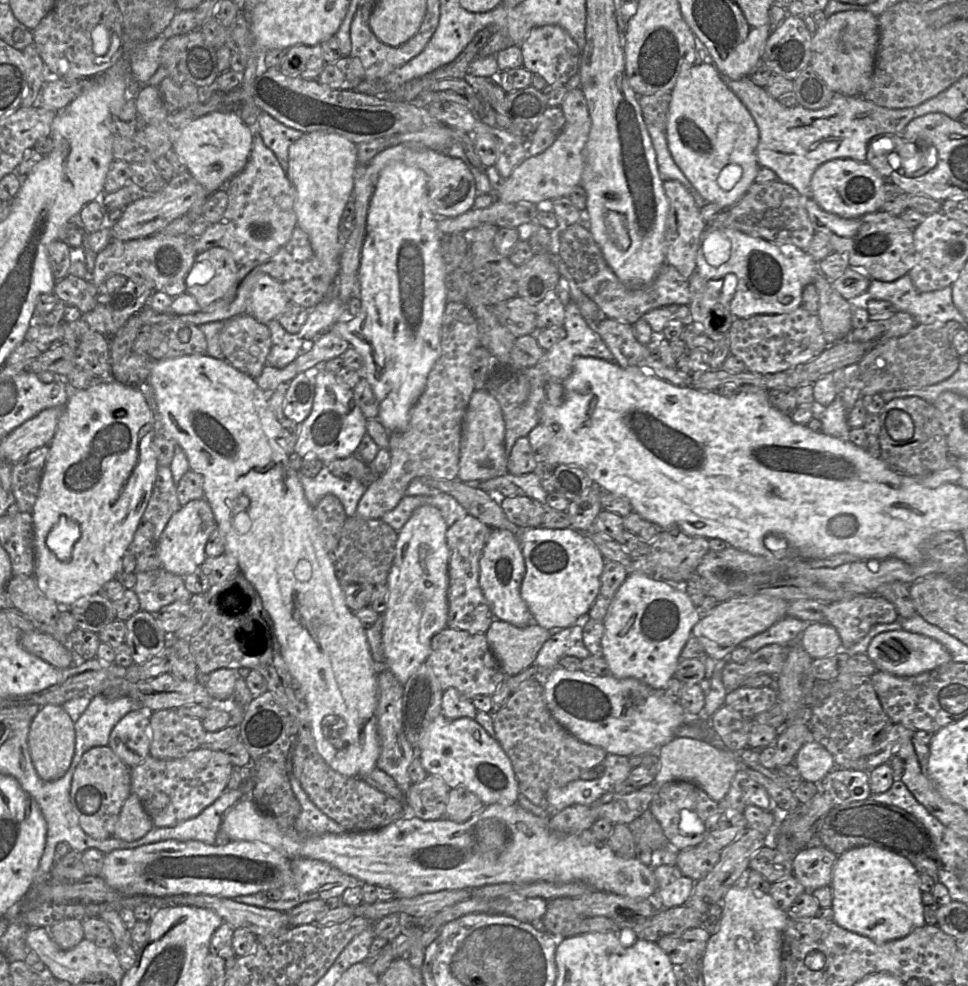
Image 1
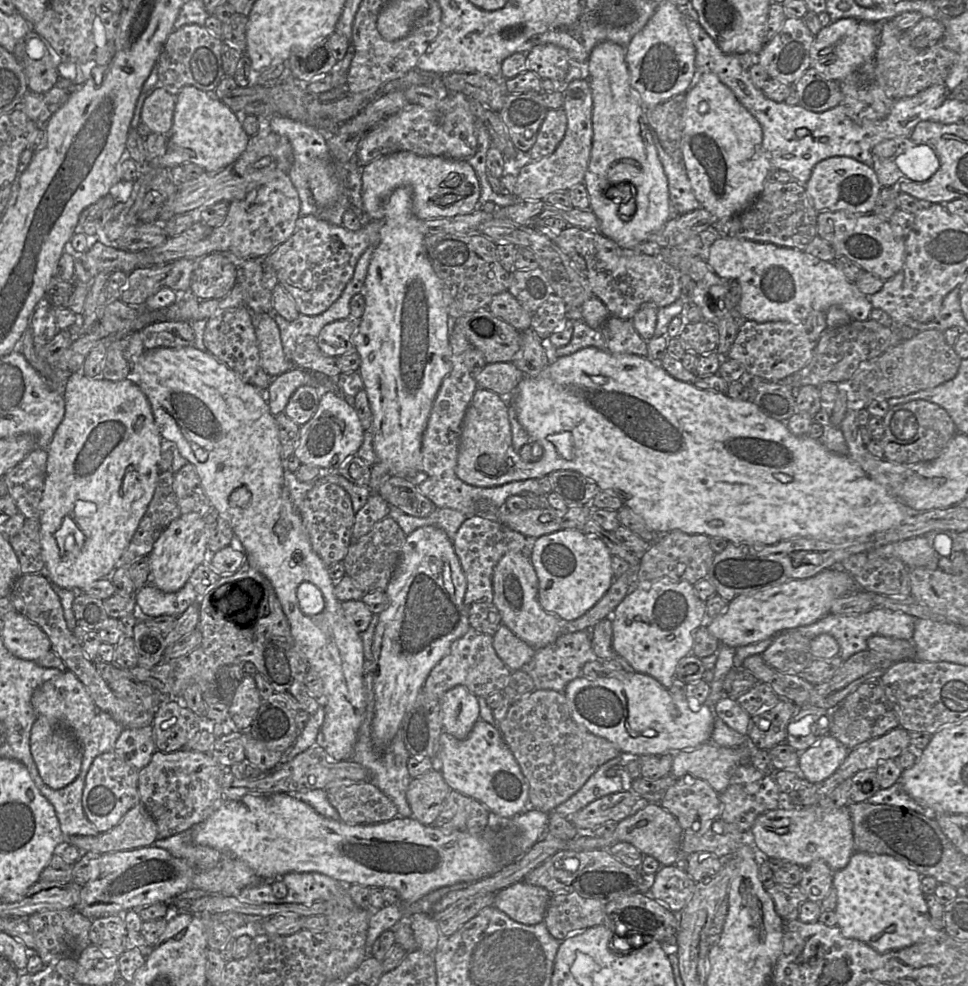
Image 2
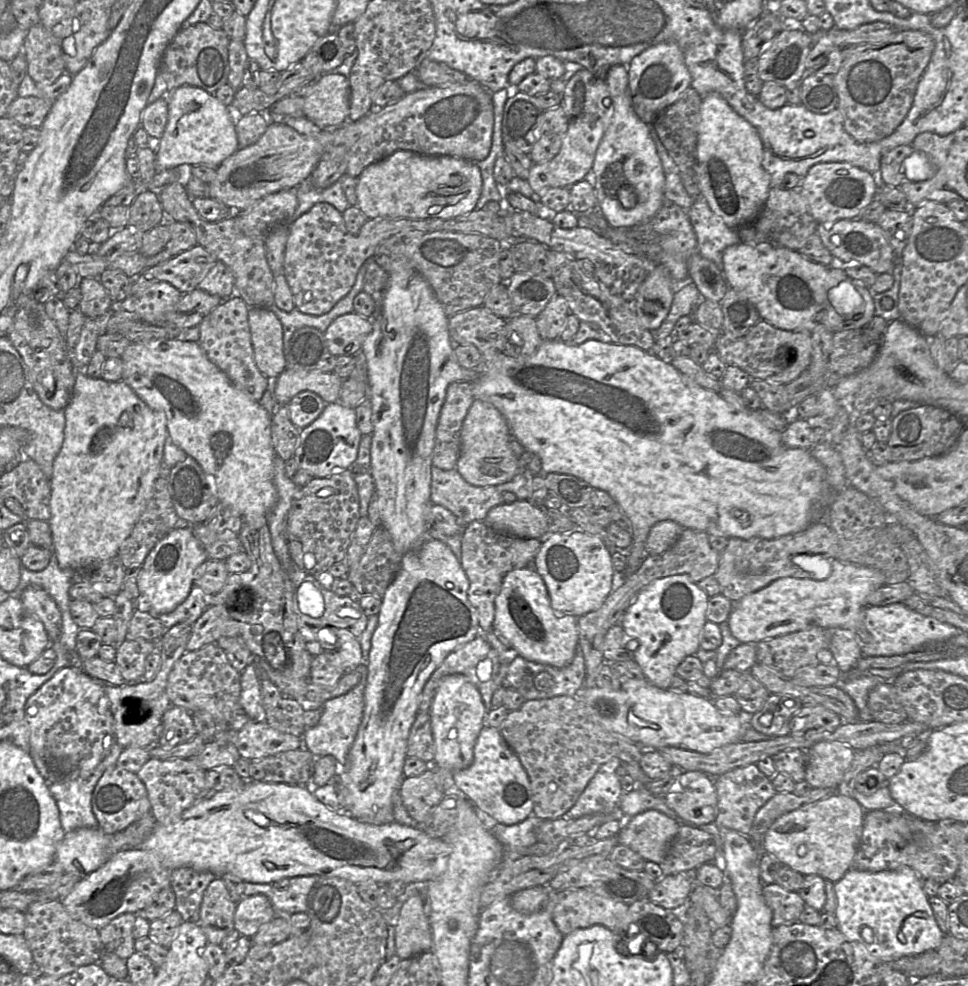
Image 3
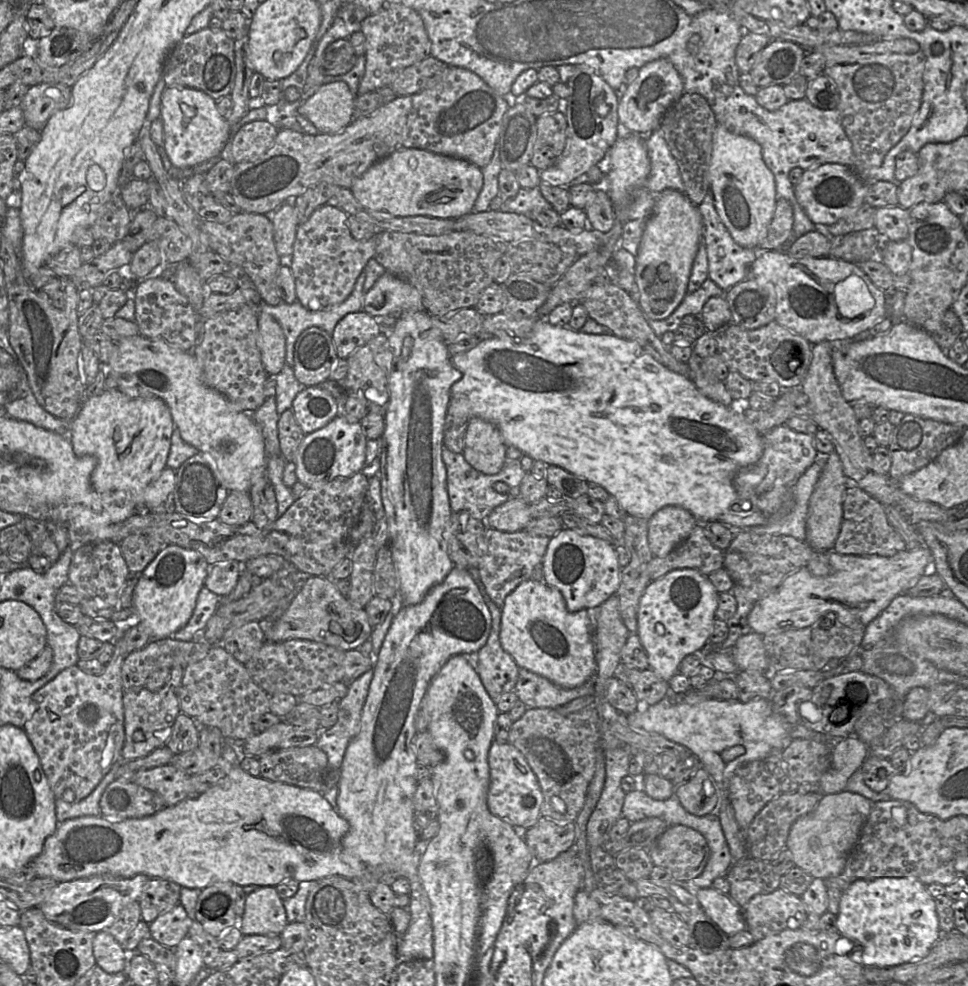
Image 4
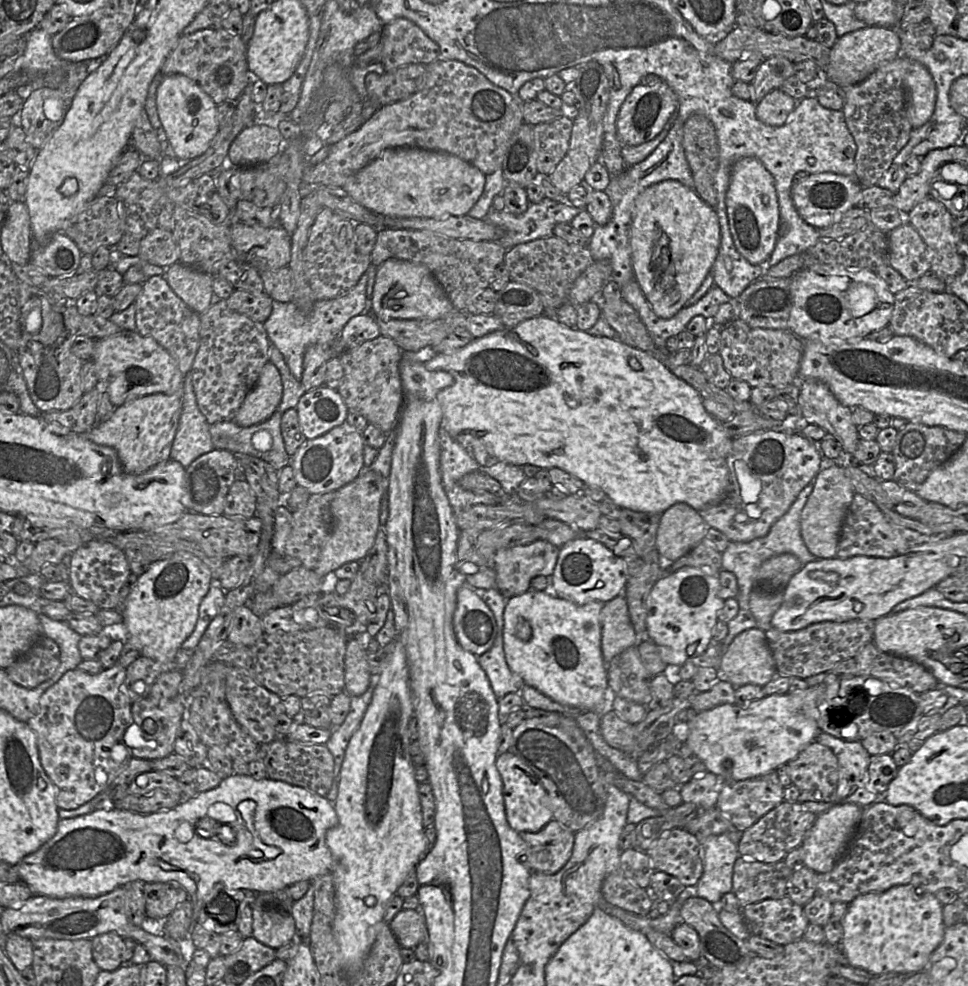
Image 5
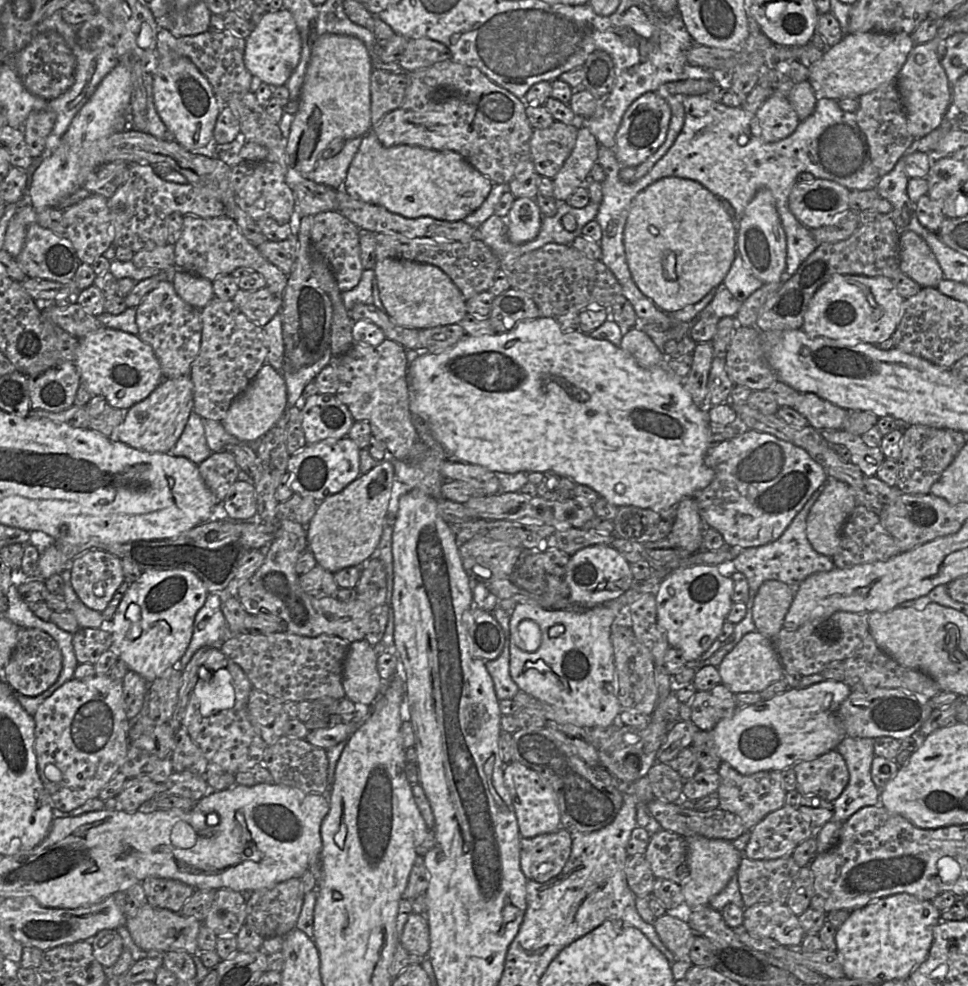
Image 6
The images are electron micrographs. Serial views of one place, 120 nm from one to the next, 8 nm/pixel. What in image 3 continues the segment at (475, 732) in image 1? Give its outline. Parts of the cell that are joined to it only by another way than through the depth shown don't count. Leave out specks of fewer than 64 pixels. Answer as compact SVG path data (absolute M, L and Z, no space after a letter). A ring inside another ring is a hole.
M484 726L474 745L470 766L453 773L457 791L465 796L477 812L487 814L497 823L518 824L533 813L530 780L518 756L506 744L498 728Z

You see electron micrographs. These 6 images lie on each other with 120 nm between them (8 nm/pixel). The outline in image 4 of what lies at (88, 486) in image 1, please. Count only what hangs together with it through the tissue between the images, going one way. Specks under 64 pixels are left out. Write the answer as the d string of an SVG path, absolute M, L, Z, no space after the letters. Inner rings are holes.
M112 389L84 399L77 414L68 421L68 438L77 456L96 457L97 465L91 475L91 484L103 508L100 512L82 505L59 505L54 508L54 518L58 524L64 524L73 552L74 547L97 541L100 529L144 512L145 490L167 467L173 430L170 409L160 398L133 398Z

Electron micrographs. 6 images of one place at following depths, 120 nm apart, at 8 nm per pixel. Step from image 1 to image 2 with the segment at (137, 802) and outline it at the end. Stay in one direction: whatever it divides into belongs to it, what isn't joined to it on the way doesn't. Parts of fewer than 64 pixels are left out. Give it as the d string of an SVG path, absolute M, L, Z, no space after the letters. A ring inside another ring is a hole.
M140 802L111 830L97 836L65 837L65 842L77 847L81 852L104 854L152 846L157 839L157 824Z

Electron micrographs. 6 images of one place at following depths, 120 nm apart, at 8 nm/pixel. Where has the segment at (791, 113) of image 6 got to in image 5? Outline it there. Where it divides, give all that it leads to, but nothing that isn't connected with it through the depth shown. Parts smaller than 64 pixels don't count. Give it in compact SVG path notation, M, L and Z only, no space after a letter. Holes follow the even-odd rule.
M780 88L773 89L756 104L756 115L767 125L782 126L796 104L797 100Z

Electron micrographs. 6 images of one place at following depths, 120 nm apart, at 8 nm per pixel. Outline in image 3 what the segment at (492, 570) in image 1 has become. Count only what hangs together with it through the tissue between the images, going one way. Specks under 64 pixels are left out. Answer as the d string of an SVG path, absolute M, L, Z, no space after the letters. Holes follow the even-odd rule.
M528 567L505 575L495 599L493 628L517 655L555 667L567 666L579 644L579 617L555 611L543 578Z

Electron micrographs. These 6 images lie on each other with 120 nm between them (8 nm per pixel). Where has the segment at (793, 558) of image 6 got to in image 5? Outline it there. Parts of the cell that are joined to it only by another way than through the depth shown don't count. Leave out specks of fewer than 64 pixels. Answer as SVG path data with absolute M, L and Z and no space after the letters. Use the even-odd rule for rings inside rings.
M813 483L805 486L788 511L772 525L767 535L750 542L730 542L726 550L721 553L722 570L733 573L737 579L738 591L734 599L739 605L738 614L732 620L727 622L728 633L721 643L723 654L738 634L747 629L757 628L756 621L749 608L749 599L751 591L754 588L757 588L756 572L761 564L773 556L785 553L796 556L803 566L809 562L817 560L816 557L809 552L801 537L801 513L812 491Z

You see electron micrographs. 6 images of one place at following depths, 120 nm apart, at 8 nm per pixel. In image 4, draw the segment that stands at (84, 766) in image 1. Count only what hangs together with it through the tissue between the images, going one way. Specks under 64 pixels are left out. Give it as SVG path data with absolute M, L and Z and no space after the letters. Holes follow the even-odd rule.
M119 779L105 788L99 805L101 815L110 822L151 816L167 807L158 793Z

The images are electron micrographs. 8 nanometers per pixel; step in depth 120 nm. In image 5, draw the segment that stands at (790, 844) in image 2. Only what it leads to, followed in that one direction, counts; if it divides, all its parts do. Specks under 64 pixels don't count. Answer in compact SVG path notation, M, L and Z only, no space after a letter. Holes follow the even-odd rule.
M853 803L835 804L828 811L819 814L813 826L806 832L801 848L803 864L816 873L831 871L844 854L850 841L855 835L864 809Z

